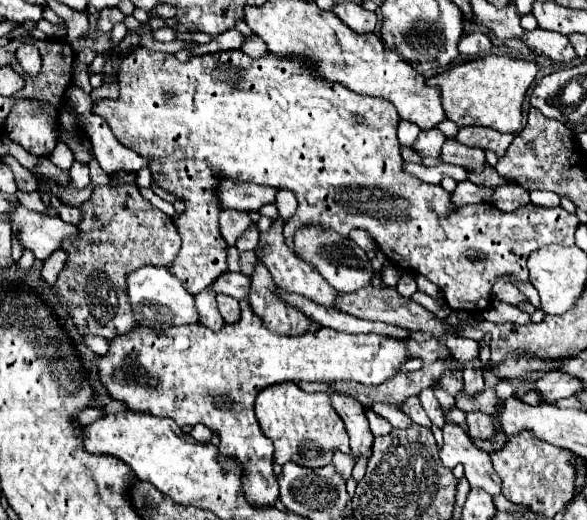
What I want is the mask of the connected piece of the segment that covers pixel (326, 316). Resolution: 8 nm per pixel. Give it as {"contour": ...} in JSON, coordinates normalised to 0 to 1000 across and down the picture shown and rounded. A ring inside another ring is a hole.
{"contour":[[[472,556],[472,563],[479,567],[479,575],[486,583],[499,583],[503,590],[509,590],[520,606],[526,606],[550,629],[567,629],[584,640],[649,640],[649,644],[687,644],[687,648],[697,644],[693,633],[683,633],[676,625],[612,613],[612,610],[601,610],[584,598],[557,598],[557,594],[543,590],[540,583],[530,583],[526,575],[509,575],[509,567],[489,567],[479,556]]]}

